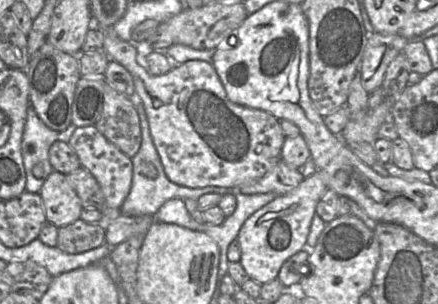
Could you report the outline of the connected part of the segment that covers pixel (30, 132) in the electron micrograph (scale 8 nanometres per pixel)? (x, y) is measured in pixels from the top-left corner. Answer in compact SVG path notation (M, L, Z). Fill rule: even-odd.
M29 105L21 144L22 160L26 172L26 191L39 194L45 180L54 171L49 161L50 146L57 140L68 142L73 128L75 127L70 126L60 133L52 130L42 122L34 108ZM37 163L43 165L41 178L35 177L32 173Z

